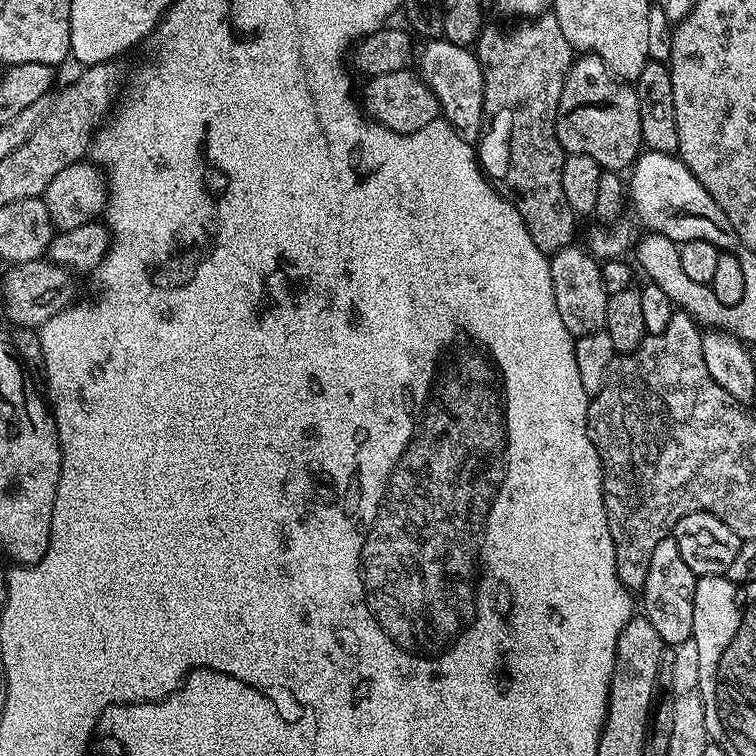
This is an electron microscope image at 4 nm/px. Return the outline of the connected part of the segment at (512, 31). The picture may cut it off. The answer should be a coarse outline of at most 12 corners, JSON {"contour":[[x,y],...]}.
{"contour":[[554,14],[485,26],[478,159],[534,246],[576,240],[556,111],[574,59]]}

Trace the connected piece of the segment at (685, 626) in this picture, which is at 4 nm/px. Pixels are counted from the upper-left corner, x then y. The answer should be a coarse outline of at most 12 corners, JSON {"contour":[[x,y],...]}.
{"contour":[[661,538],[646,570],[643,615],[665,645],[692,639],[698,577]]}

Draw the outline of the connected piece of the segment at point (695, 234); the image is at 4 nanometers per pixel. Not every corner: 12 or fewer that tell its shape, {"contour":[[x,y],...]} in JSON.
{"contour":[[641,151],[630,204],[675,242],[733,243],[730,218],[671,152]]}

